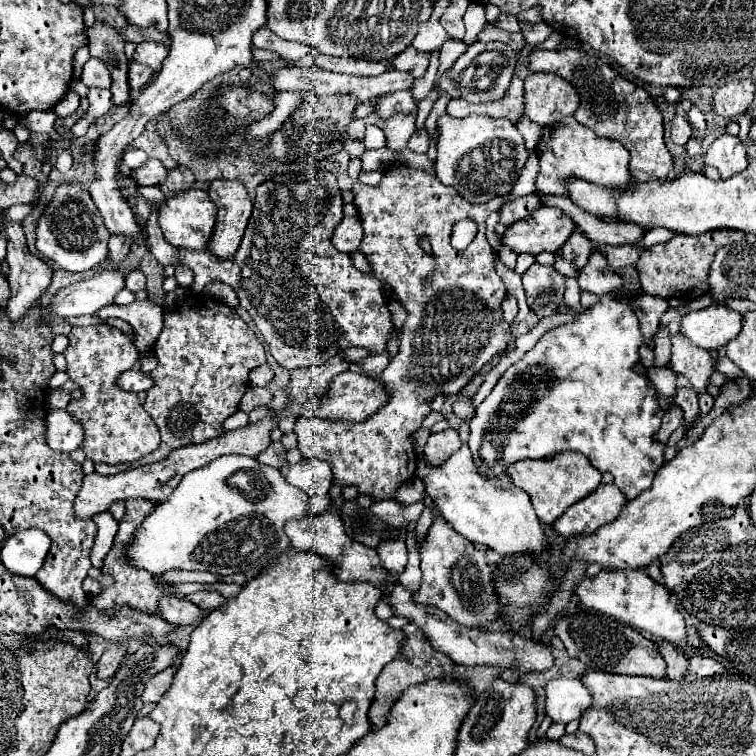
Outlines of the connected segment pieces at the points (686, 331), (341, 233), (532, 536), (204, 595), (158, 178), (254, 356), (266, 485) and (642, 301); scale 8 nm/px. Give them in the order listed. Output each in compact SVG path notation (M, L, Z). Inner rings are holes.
M724 305L688 311L680 319L680 333L702 349L718 349L726 345L738 335L740 327L742 315Z
M344 217L332 237L334 247L348 255L358 249L360 239L362 239L362 225L360 225L358 217Z
M468 420L460 422L462 447L440 465L432 465L428 459L420 455L416 475L424 481L426 493L432 497L442 517L452 525L456 533L460 533L472 543L482 543L498 551L500 555L534 553L538 557L546 549L548 537L544 535L538 523L530 497L526 495L526 491L516 487L508 477L486 479L478 473L470 449L463 445L468 441L469 422Z
M198 591L198 593L192 593L186 597L188 601L196 603L200 609L204 611L214 611L218 605L222 605L226 601L226 597L222 597L220 593L216 591Z
M148 159L142 167L138 167L130 173L130 177L138 185L162 185L166 181L166 175L168 175L166 167L156 159Z
M194 293L186 295L188 299L178 305L176 313L164 311L164 329L154 343L158 367L150 373L154 387L146 391L148 397L144 409L158 425L162 435L160 447L152 455L134 463L98 463L96 473L114 475L146 463L158 463L178 447L204 443L222 435L224 419L238 411L238 403L248 389L250 371L266 363L262 343L236 309L214 297L198 297L204 293L196 293L196 297L192 295Z
M224 455L206 467L190 471L180 481L176 491L164 503L158 503L158 507L144 519L126 553L132 565L150 573L166 573L172 569L210 571L222 577L246 571L256 573L268 567L280 553L290 547L290 539L284 533L286 521L302 519L308 513L308 495L302 489L290 485L278 469L258 463L254 457Z
M644 293L636 301L634 307L636 307L638 321L640 321L640 331L642 331L644 343L650 345L654 341L654 335L656 335L656 329L658 329L658 323L660 323L660 317L670 307L670 303L668 303L668 299L662 299L662 297Z

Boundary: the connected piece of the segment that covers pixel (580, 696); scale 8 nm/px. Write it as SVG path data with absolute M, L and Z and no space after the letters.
M552 679L546 685L546 705L544 711L554 723L570 723L572 719L580 719L582 713L590 707L592 697L588 689L578 681L578 679Z

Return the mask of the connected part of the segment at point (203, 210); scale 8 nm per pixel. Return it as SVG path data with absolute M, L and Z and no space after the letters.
M202 189L182 191L176 197L162 203L158 209L158 225L164 233L164 239L176 247L188 247L188 249L204 251L208 245L208 239L212 235L214 221L216 221L216 205L210 201L208 193Z

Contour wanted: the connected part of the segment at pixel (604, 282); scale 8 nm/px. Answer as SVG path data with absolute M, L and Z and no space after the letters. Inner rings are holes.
M600 253L590 255L582 275L578 275L578 285L582 291L592 291L596 295L604 295L622 285L622 277L616 273L610 273L610 269L606 269L608 265L604 261L606 259Z

